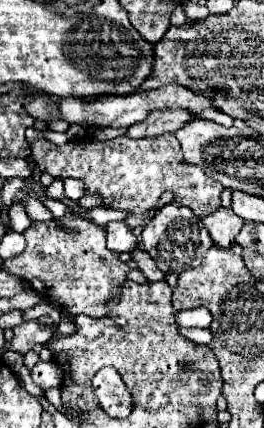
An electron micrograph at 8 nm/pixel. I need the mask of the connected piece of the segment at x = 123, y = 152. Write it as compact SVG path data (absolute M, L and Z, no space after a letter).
M28 129L26 139L30 141L32 159L40 171L50 173L54 179L82 179L88 195L96 193L106 207L128 213L124 223L130 229L144 223L146 213L158 203L164 191L170 191L176 203L190 207L196 217L206 217L220 207L220 193L224 187L210 179L200 167L184 161L174 133L146 139L116 137L110 141L68 141L66 145L54 145L40 131Z

